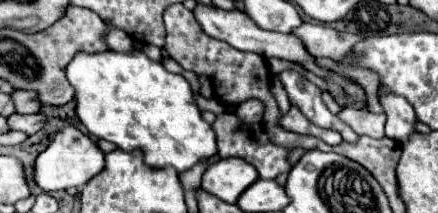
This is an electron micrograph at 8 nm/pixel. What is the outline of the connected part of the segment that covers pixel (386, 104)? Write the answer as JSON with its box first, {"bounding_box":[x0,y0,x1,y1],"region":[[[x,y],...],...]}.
{"bounding_box":[378,88,414,144],"region":[[[380,88],[378,90],[378,100],[388,116],[386,120],[386,136],[392,140],[398,140],[400,144],[404,144],[408,140],[408,136],[414,132],[414,108],[398,94]]]}

